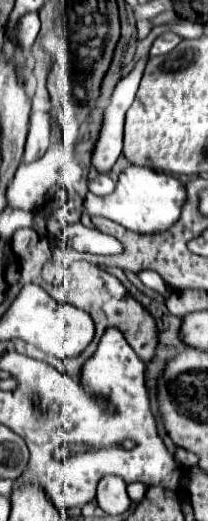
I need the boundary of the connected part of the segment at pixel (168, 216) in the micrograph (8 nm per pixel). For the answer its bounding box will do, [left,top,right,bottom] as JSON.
[85,165,187,233]

